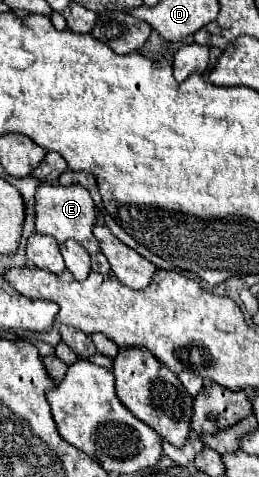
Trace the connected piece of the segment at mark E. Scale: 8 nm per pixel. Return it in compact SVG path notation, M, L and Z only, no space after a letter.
M42 184L38 188L36 192L36 232L56 238L58 244L64 244L66 240L72 238L78 244L82 244L88 250L88 254L98 254L100 246L92 234L94 226L96 226L96 204L84 186L62 188L62 186Z

